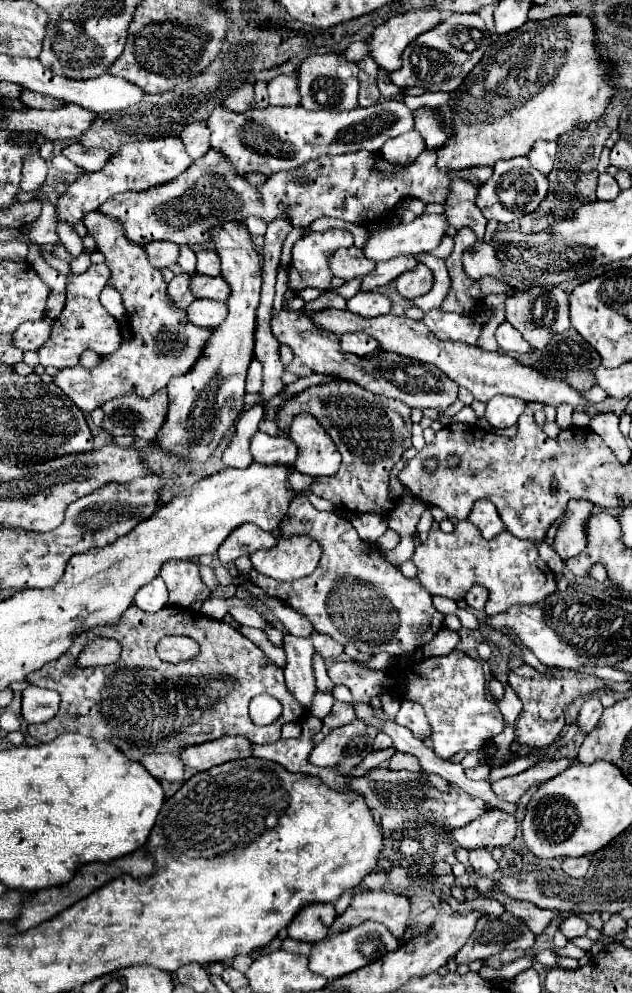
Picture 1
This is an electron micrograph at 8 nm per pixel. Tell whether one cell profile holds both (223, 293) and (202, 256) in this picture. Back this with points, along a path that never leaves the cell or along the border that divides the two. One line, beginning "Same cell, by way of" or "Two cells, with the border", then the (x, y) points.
Two cells, with the border (196, 273), (200, 273), (201, 275), (211, 277), (220, 276)

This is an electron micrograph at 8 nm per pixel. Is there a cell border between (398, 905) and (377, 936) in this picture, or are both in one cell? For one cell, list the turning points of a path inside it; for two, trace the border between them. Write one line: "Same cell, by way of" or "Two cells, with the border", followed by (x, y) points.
Two cells, with the border (328, 934), (337, 934), (349, 930), (349, 927), (373, 920), (385, 926), (394, 935), (394, 938), (398, 939), (400, 944)

